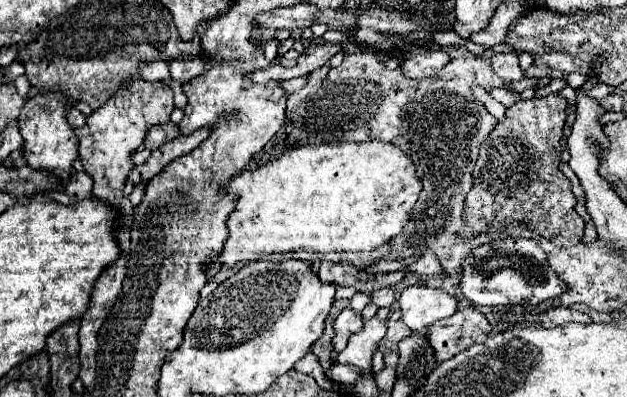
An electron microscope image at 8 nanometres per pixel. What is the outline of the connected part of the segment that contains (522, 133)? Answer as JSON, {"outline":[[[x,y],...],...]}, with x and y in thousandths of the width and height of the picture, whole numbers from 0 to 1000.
{"outline":[[[874,237],[868,247],[826,252],[807,277],[807,297],[772,358],[756,423],[756,474],[743,494],[743,594],[794,569],[794,559],[829,554],[861,594],[887,605],[890,620],[915,620],[931,594],[931,554],[919,539],[919,499],[909,453],[893,433],[893,348],[903,307],[903,247]]]}

